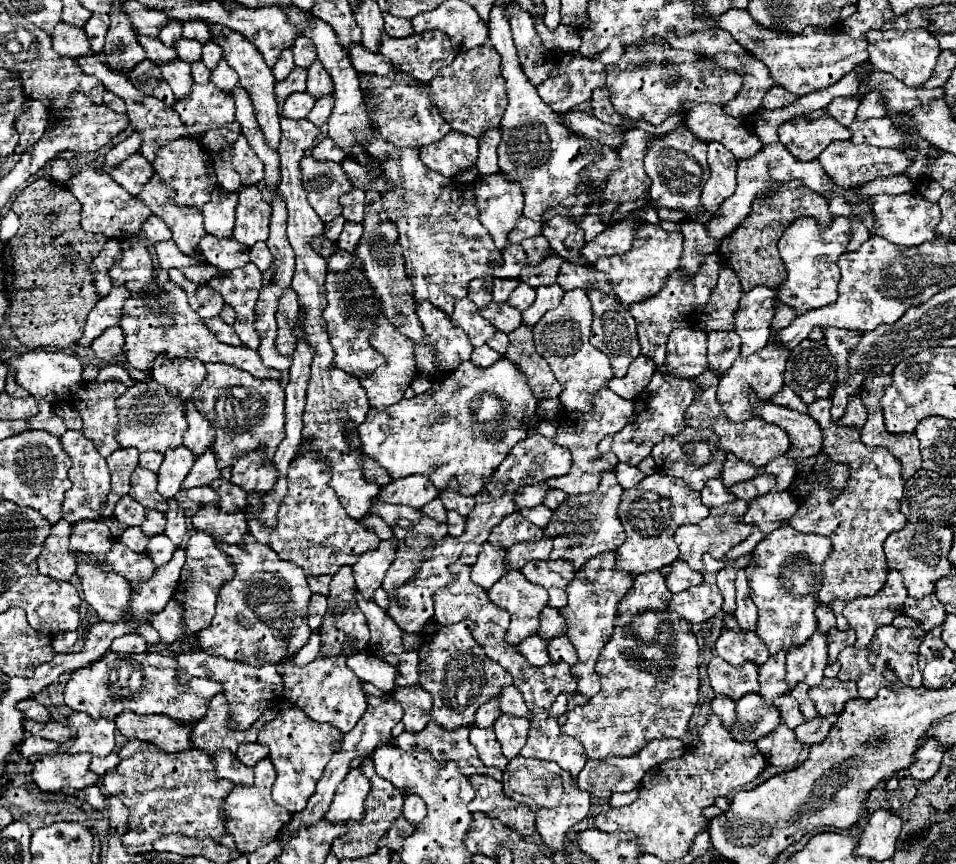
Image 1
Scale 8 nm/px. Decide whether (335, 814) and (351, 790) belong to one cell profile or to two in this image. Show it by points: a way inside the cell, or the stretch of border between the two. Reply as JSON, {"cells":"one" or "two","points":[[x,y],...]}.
{"cells":"one","points":[[345,802]]}

